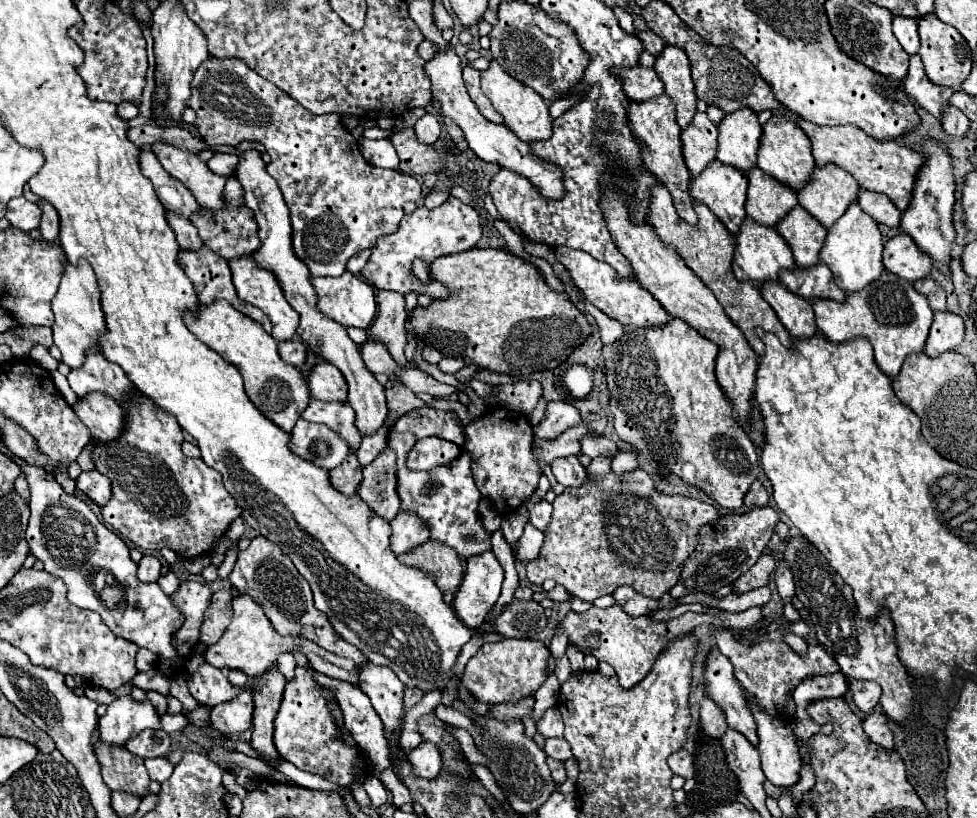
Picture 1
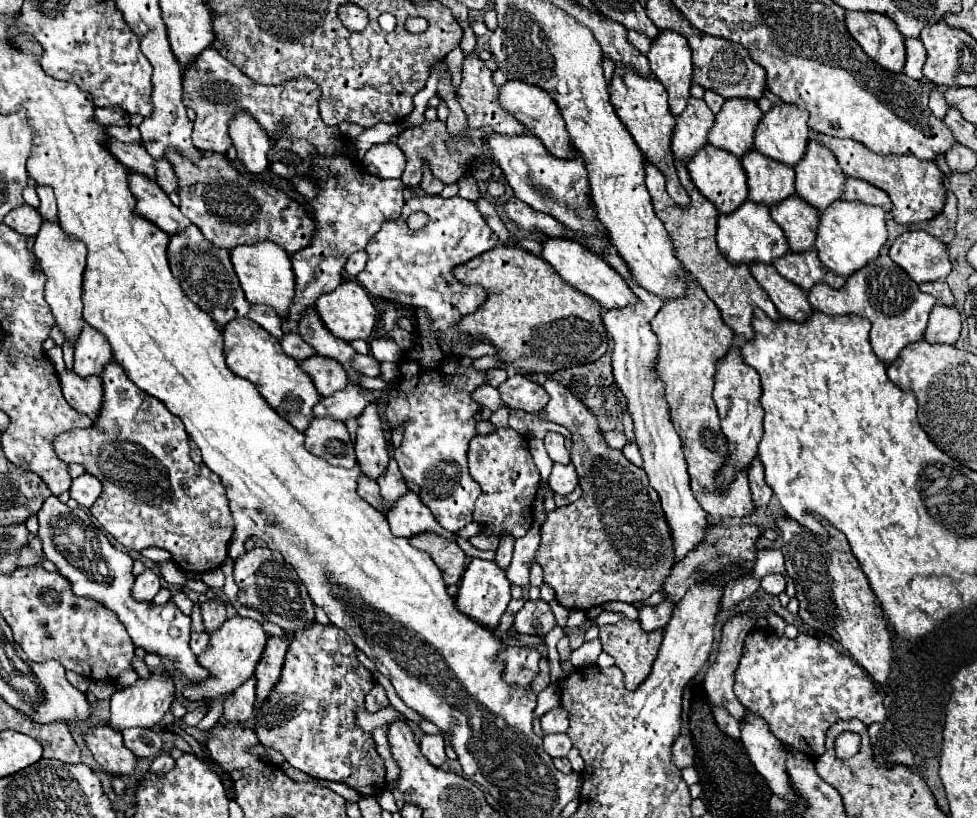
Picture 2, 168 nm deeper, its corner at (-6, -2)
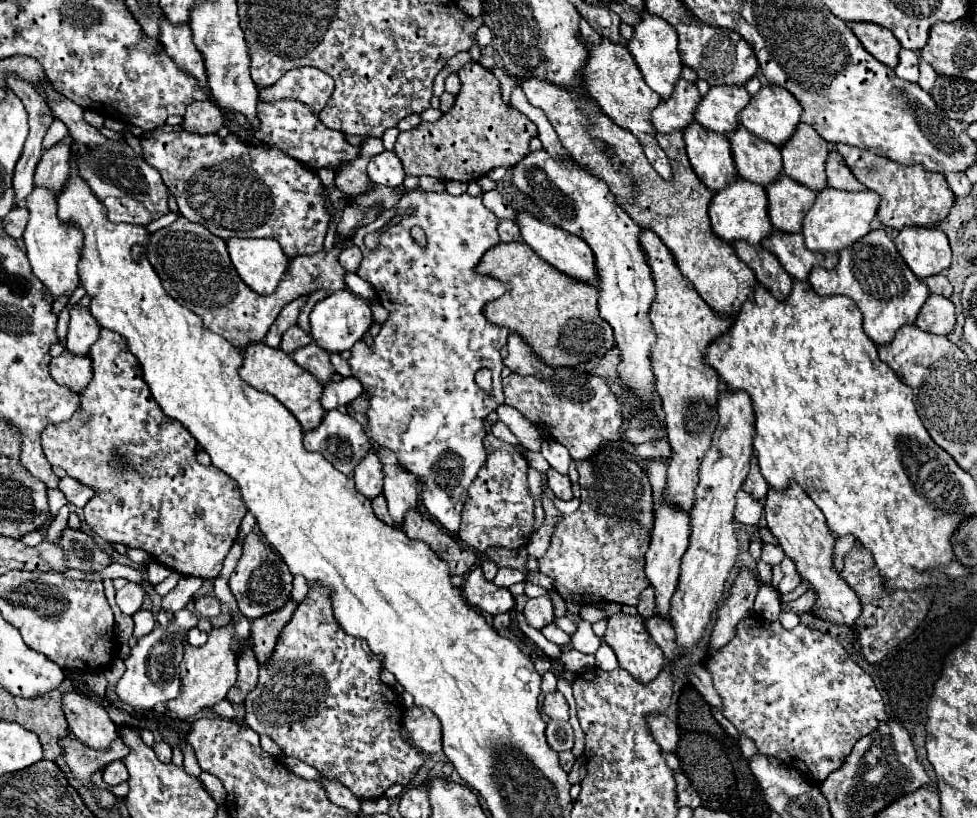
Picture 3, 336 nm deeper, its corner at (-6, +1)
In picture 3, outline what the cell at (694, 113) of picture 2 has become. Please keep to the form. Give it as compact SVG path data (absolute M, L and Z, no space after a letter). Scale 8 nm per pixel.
M681 79L673 91L673 99L661 101L659 107L653 111L653 127L657 133L673 133L673 131L685 131L695 121L697 103L701 101L701 95L695 87L695 83L689 83Z

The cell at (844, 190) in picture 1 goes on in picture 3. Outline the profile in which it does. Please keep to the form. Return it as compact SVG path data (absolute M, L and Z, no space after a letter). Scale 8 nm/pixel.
M799 123L795 135L781 147L783 171L793 181L819 193L827 187L825 161L829 157L829 143L805 123Z

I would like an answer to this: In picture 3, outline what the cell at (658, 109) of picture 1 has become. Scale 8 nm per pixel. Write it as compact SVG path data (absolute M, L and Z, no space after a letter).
M603 39L599 45L591 45L585 41L585 45L589 49L589 61L583 71L583 83L589 91L589 95L597 101L599 109L607 117L611 117L619 127L629 129L639 139L639 143L645 147L645 155L647 155L649 163L655 167L655 171L663 179L671 181L673 179L671 163L669 163L665 151L659 147L655 133L649 131L649 129L653 129L651 111L653 111L653 107L659 107L661 97L645 83L643 73L639 71L633 55L623 45L615 45L607 39Z

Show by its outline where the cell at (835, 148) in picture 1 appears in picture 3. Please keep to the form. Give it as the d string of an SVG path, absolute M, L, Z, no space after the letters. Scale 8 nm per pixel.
M837 143L835 145L847 167L853 171L853 175L871 191L881 195L881 205L877 211L879 221L885 227L903 229L907 225L923 225L931 227L937 221L941 221L947 211L953 207L955 195L949 189L945 175L931 173L921 165L899 165L895 161L889 161L885 157L877 157L869 151Z

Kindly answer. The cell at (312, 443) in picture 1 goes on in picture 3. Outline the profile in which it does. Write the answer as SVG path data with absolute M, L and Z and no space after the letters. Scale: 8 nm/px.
M337 409L327 411L319 427L305 431L303 445L307 451L325 455L345 475L353 475L353 467L371 449L363 427L351 415Z

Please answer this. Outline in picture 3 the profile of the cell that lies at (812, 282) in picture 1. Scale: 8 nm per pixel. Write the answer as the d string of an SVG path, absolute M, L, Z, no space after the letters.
M773 231L773 235L769 235L769 239L765 239L765 243L761 243L763 249L771 251L781 267L799 281L805 281L811 273L813 267L825 267L825 269L833 269L839 263L837 255L817 255L813 251L809 251L805 247L803 235L789 235L789 233L781 233L781 231Z

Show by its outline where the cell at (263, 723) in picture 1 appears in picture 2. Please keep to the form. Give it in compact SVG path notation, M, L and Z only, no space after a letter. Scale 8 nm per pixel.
M269 636L265 650L261 654L261 662L257 664L255 678L257 678L257 702L255 706L259 708L265 698L269 696L271 688L277 684L281 666L285 662L285 652L287 652L289 640L285 636Z

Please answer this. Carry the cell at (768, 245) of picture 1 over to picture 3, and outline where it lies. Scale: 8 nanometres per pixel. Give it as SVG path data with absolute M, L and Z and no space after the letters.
M739 177L739 181L725 187L725 191L715 193L711 205L709 205L709 217L713 233L727 241L747 241L749 245L761 245L765 237L769 237L773 231L769 213L767 213L767 193L765 187L753 187L753 183L745 183L745 179Z

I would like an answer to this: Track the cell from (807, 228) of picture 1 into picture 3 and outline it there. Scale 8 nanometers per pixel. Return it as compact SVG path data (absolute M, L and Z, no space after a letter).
M787 175L781 177L781 183L775 183L775 187L767 187L765 191L773 227L783 233L801 233L803 217L813 207L817 195Z

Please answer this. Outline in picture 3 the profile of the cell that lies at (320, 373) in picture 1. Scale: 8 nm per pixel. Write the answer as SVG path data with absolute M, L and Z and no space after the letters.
M309 343L307 347L301 347L301 349L293 351L291 357L305 371L313 373L321 385L327 385L327 383L333 381L335 369L333 369L333 365L329 361L329 353L325 349L321 349L321 347L317 347L315 343Z

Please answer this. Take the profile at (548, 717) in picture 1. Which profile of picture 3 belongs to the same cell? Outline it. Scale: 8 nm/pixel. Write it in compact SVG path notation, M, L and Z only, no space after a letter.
M555 691L555 693L551 693L551 695L545 695L543 711L545 711L551 719L569 721L569 705L567 705L565 697L563 697L559 691Z

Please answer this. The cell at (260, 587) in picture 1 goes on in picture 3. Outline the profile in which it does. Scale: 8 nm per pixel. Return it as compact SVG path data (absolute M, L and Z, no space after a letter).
M251 533L243 541L243 555L229 579L229 587L237 597L241 613L249 619L259 619L267 613L281 609L285 603L291 601L293 575L289 573L285 561L271 547L267 547L255 533Z

